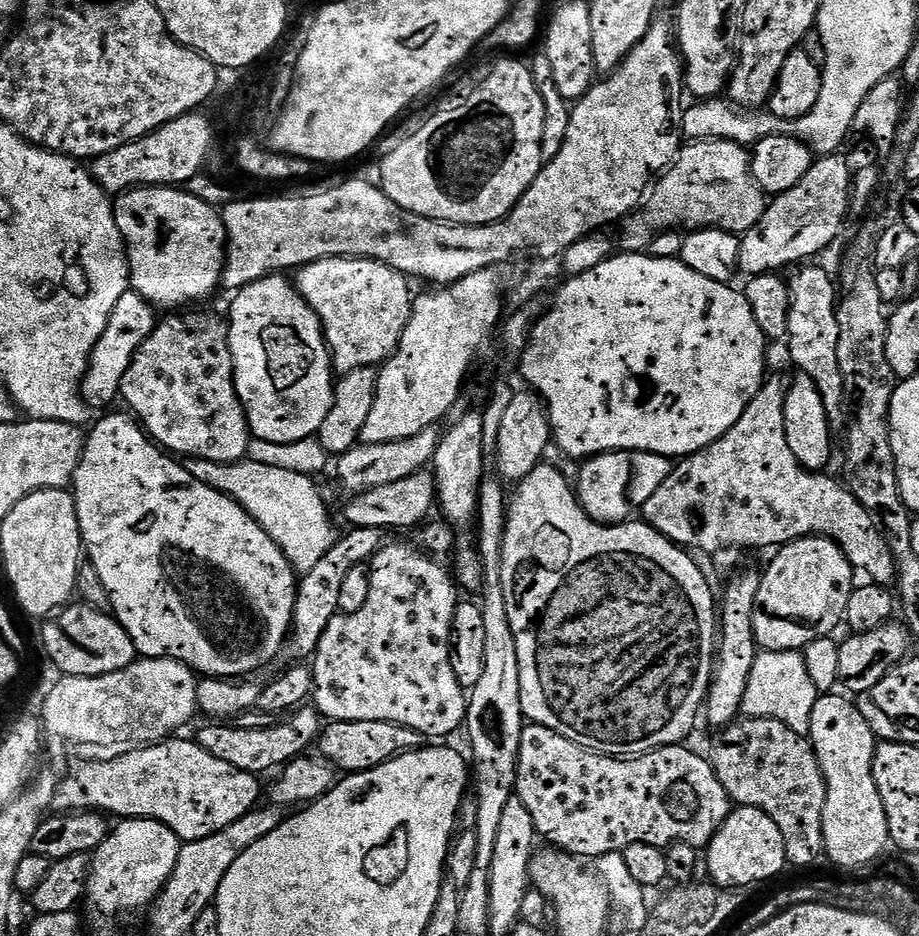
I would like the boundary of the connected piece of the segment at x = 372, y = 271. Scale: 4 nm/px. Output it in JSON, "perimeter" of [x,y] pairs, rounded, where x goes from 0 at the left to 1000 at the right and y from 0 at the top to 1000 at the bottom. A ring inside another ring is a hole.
{"perimeter":[[[360,274],[354,278],[343,278],[321,292],[320,302],[342,335],[346,335],[357,375],[361,378],[362,394],[370,400],[417,390],[434,370],[442,344],[446,344],[448,339],[450,311],[444,304],[447,303],[445,296],[413,278],[397,278],[395,274]]]}

